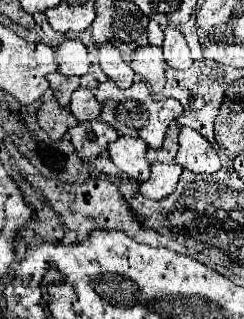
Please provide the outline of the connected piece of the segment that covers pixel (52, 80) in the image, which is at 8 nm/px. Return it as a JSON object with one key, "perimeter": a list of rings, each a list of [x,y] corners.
{"perimeter":[[[53,72],[53,74],[47,74],[47,80],[55,92],[55,98],[57,102],[67,108],[69,106],[69,100],[71,100],[71,94],[79,88],[79,78],[77,76],[63,76],[59,72]]]}

